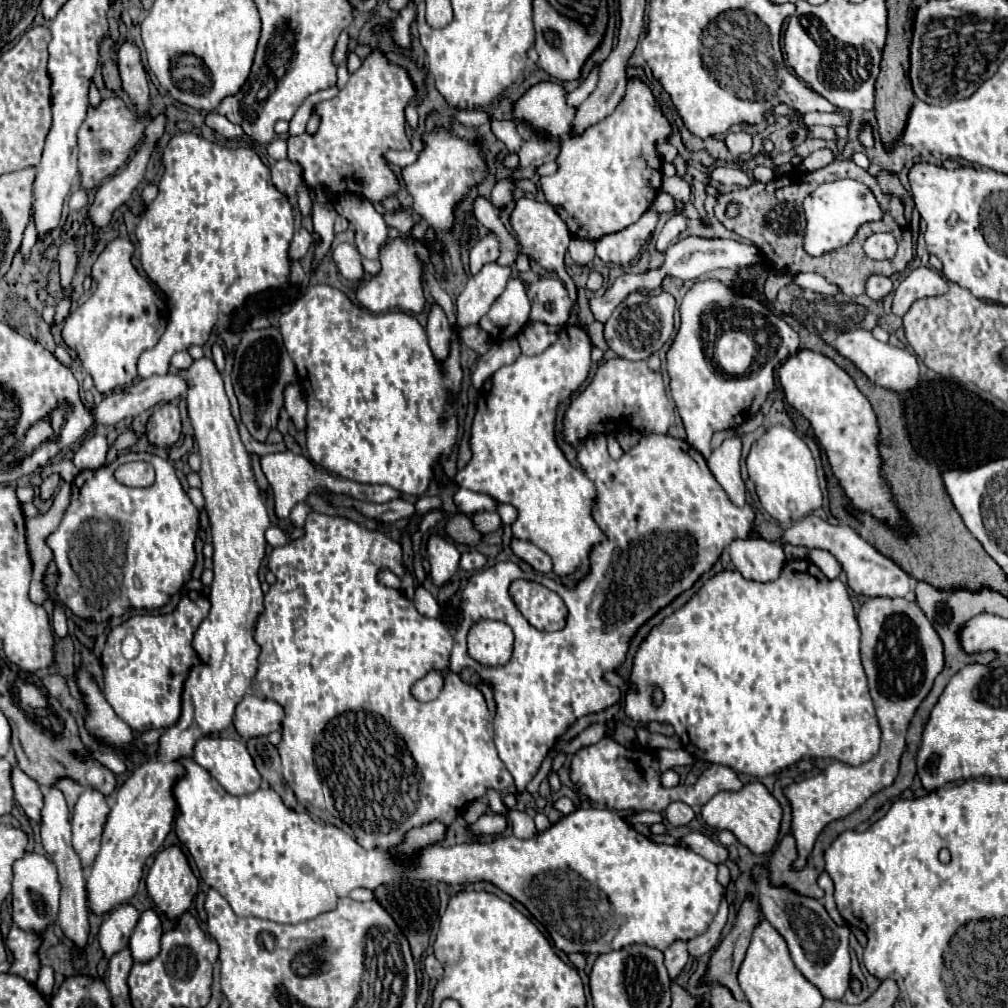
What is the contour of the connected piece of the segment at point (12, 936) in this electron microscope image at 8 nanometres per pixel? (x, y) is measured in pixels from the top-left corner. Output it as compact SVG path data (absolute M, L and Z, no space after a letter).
M12 925L6 945L8 945L10 953L14 955L14 961L12 961L12 967L8 969L8 973L18 975L34 985L38 979L38 971L40 971L38 947L42 945L42 935L22 931L20 927Z

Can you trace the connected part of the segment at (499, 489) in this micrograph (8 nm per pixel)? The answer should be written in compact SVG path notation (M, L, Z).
M568 323L560 329L558 339L540 355L528 357L520 355L516 363L500 367L480 389L476 415L470 431L470 451L472 459L468 465L456 473L458 487L466 487L478 493L490 493L498 503L512 503L518 509L518 521L512 525L512 533L516 539L528 539L544 553L548 553L554 561L554 573L566 575L568 569L580 567L584 559L588 559L594 543L604 539L604 533L596 525L592 517L594 501L596 501L596 485L576 467L572 467L556 443L556 411L558 407L570 399L572 393L588 379L590 373L590 353L594 345L580 323Z

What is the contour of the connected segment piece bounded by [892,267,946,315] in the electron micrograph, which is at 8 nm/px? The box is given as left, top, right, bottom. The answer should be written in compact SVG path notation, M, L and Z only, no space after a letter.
M918 267L906 279L902 279L898 289L894 291L892 313L904 315L916 299L930 297L930 295L942 295L944 291L946 291L946 279L942 279L940 273L936 273L934 269Z

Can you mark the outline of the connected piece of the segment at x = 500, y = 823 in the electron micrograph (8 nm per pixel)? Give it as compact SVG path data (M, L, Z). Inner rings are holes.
M482 815L474 825L472 825L472 835L498 835L506 829L506 819L502 815Z

